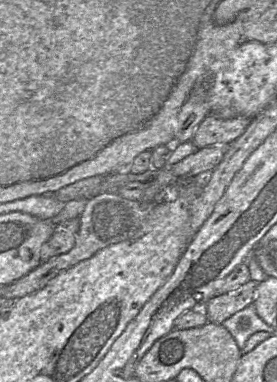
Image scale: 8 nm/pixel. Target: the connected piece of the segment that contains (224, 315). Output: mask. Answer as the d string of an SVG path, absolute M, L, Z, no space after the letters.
M248 282L210 299L203 307L208 322L222 324L235 313L253 304L255 290L260 282Z

